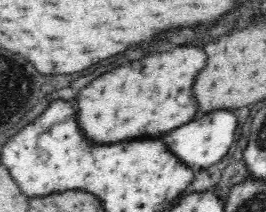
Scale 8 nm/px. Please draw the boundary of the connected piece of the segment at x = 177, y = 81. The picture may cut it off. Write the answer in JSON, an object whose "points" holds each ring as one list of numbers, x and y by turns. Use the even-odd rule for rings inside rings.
{"points":[[184,45,168,55,152,55,116,67,114,73,104,75,80,91,78,123,82,131,96,143,118,143,136,137,158,137,160,133,188,123,198,111,196,97,192,95,192,81,204,67,204,61,204,51],[188,105,190,111,178,111,188,109]]}

